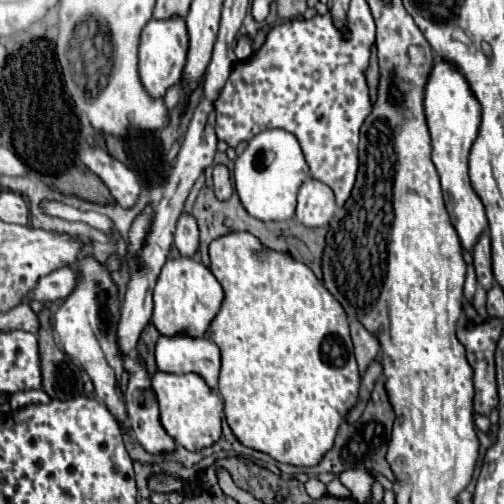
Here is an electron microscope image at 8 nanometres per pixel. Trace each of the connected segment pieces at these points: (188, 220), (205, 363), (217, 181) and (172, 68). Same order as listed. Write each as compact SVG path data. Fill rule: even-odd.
M182 213L178 217L178 223L176 223L176 233L174 233L174 245L178 247L180 255L184 257L192 257L198 249L198 223L194 219L194 215L190 213Z
M176 333L172 337L160 335L156 343L156 363L166 373L198 373L210 387L218 385L220 351L216 343L206 337L190 337Z
M224 165L214 167L214 195L218 201L228 201L232 195L232 181L230 173Z
M152 19L144 27L140 39L140 79L150 97L154 99L164 97L166 91L180 81L186 63L186 49L188 49L188 33L184 19L166 19L166 21Z

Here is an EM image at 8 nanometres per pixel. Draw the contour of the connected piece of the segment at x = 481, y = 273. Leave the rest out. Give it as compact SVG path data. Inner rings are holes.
M484 231L472 251L472 257L474 257L474 267L476 267L476 277L478 277L478 283L484 287L484 289L490 289L492 287L492 259L490 259L490 235L488 231Z

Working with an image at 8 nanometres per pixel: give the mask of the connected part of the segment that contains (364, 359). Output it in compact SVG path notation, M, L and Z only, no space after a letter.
M358 319L350 321L350 335L354 341L354 355L356 355L360 373L364 373L368 363L380 355L380 343L376 335L372 335Z

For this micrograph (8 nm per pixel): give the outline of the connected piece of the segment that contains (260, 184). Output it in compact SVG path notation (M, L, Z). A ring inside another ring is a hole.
M268 129L248 141L248 147L234 161L234 187L244 209L262 221L288 221L296 213L296 191L306 179L308 165L294 135Z

